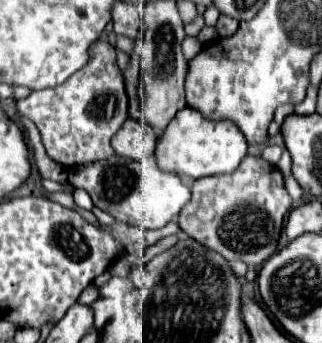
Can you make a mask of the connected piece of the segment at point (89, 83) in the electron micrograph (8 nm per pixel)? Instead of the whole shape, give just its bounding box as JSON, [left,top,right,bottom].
[17,39,129,167]

